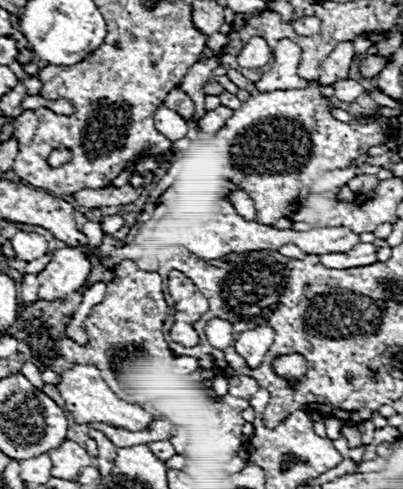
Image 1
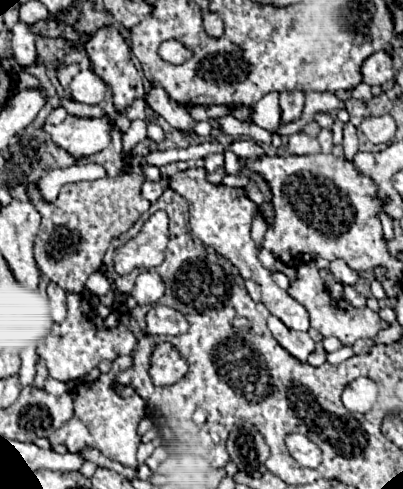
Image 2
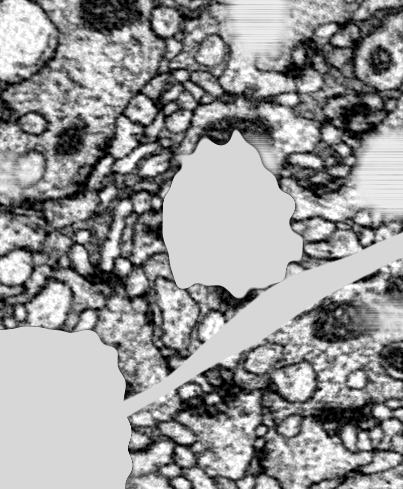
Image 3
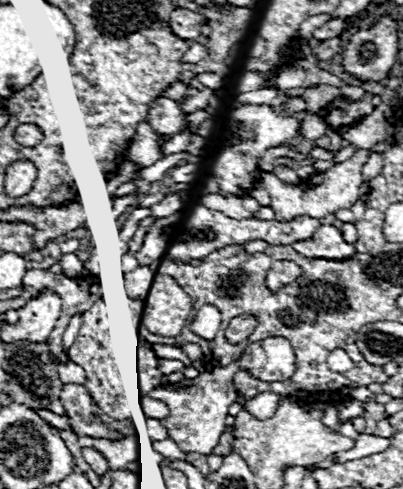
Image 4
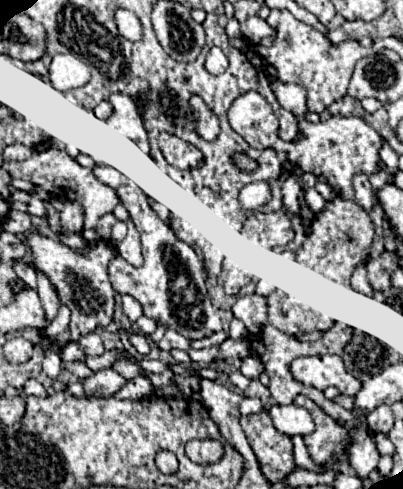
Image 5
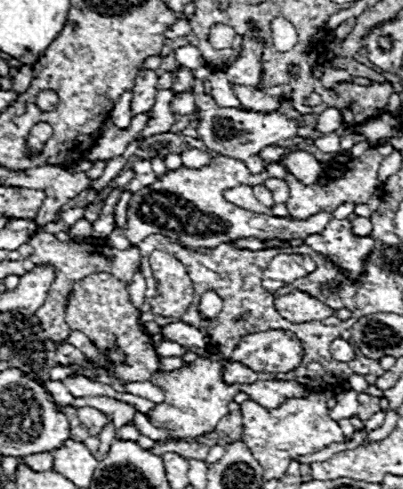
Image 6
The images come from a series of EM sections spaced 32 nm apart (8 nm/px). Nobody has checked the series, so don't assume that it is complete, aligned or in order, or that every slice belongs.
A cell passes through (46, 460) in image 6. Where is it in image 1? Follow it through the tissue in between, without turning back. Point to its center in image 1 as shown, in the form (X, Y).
(36, 472)

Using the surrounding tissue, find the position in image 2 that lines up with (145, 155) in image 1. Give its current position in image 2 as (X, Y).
(231, 115)

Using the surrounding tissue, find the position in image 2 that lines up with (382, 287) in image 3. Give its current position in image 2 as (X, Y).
(293, 380)

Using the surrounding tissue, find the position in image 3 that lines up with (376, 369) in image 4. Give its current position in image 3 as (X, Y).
(395, 385)

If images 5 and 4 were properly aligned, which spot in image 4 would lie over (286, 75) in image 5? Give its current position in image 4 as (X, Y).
(288, 413)

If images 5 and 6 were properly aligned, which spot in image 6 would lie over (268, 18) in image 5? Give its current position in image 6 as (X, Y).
(347, 419)

